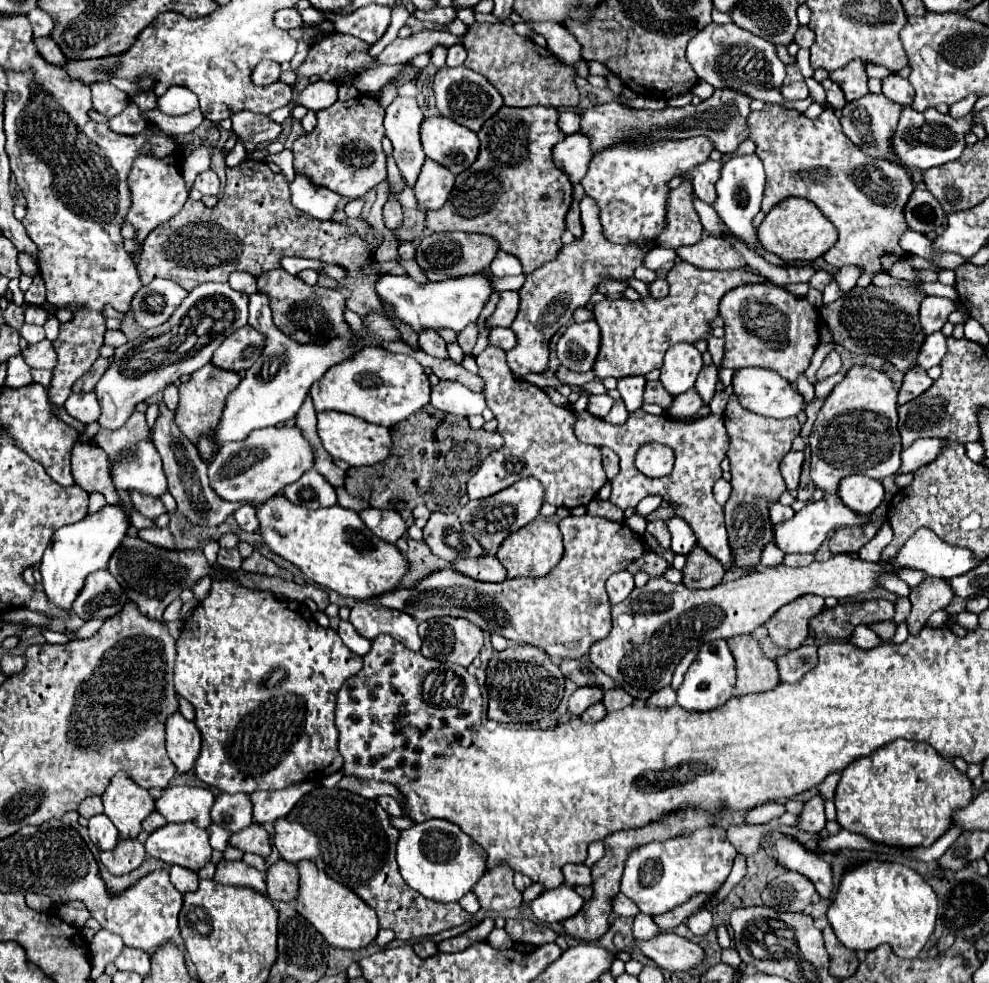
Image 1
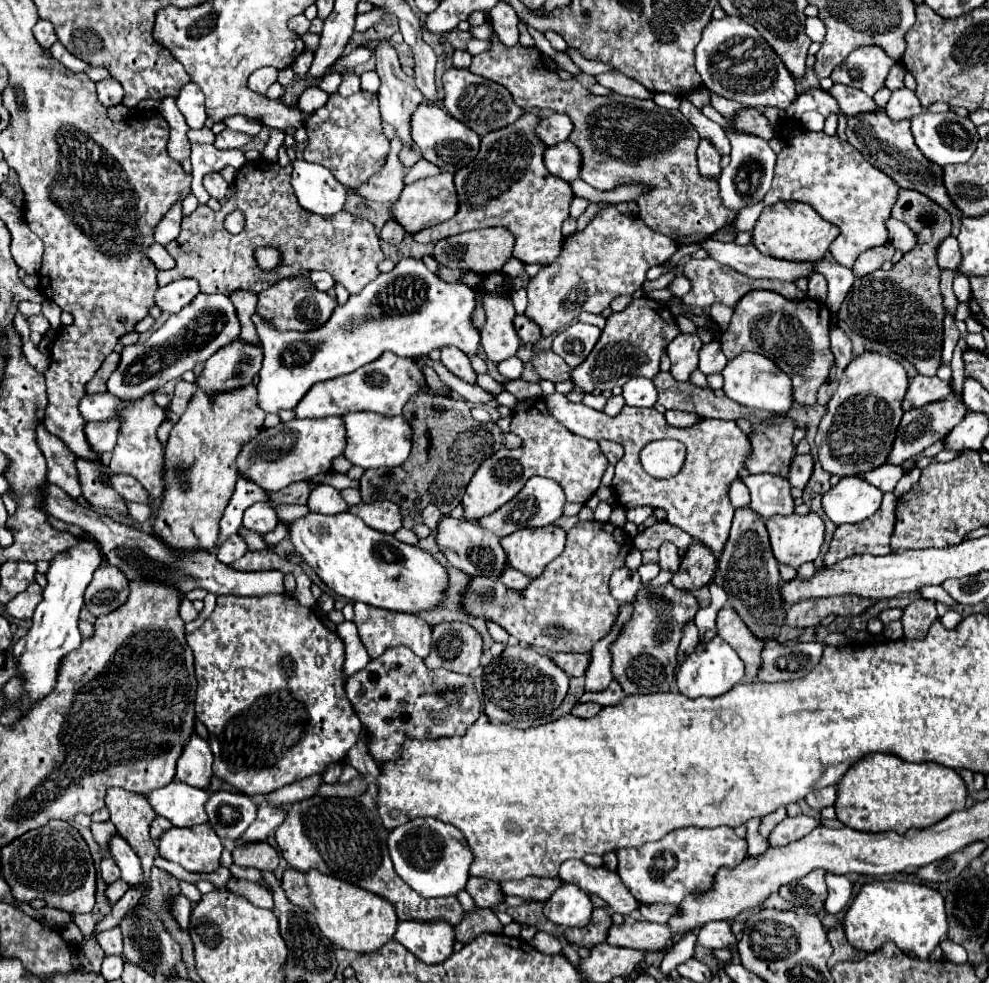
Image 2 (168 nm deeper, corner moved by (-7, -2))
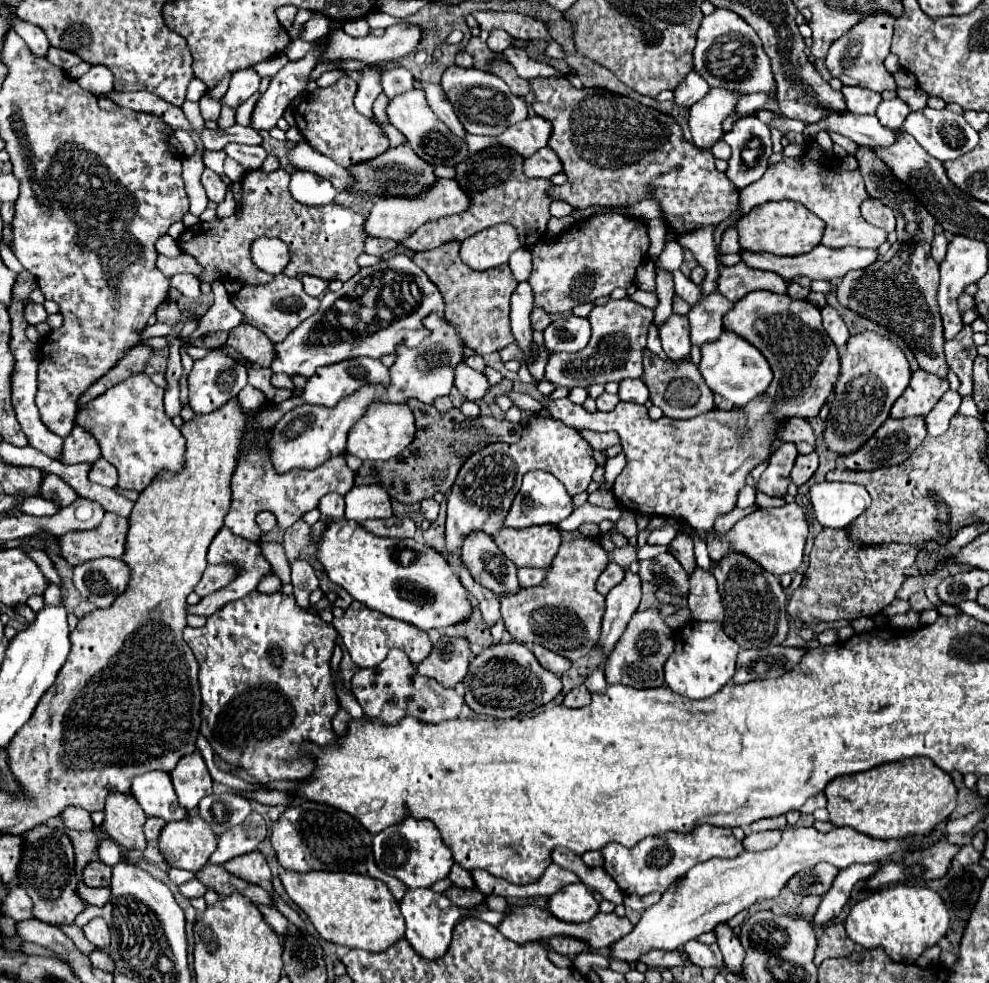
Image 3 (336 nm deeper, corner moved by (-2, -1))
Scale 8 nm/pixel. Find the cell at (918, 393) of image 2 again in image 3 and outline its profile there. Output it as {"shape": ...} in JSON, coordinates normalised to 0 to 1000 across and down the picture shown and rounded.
{"shape":[[[926,376],[916,399],[904,409],[900,423],[916,425],[916,423],[936,423],[959,397],[959,387],[942,383],[934,376]]]}

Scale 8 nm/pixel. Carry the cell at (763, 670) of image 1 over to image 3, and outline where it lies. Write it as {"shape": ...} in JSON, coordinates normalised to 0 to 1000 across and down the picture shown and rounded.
{"shape":[[[704,578],[704,582],[698,586],[696,619],[700,623],[700,631],[704,633],[732,635],[732,619],[726,604],[724,588],[720,584]]]}

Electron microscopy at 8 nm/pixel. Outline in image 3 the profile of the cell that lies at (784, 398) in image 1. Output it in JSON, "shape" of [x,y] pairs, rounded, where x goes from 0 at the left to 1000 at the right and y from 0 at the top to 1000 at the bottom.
{"shape":[[[730,338],[730,344],[726,348],[720,348],[718,352],[710,352],[708,378],[716,395],[722,401],[728,401],[736,409],[740,409],[744,415],[754,413],[758,407],[772,401],[781,389],[781,376],[775,364],[766,356],[762,356],[762,352],[758,352],[756,348],[752,348],[750,344],[738,338]]]}

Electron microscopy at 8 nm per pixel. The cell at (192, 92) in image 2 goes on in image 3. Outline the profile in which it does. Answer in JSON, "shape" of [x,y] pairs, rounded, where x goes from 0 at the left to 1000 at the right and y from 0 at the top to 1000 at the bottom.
{"shape":[[[196,79],[190,85],[190,94],[188,94],[188,102],[192,104],[200,104],[204,100],[204,96],[208,94],[208,87],[204,87],[204,83],[200,83],[200,79]]]}

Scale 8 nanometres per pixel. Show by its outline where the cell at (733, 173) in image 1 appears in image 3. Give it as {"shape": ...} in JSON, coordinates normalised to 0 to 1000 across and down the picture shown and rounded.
{"shape":[[[764,118],[750,120],[730,138],[730,142],[740,151],[734,179],[746,193],[772,179],[777,161],[781,159],[779,132],[772,124],[768,124]]]}

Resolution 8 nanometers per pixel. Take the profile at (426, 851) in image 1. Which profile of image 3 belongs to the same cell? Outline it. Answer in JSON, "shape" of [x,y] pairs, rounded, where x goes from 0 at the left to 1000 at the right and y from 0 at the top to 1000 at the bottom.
{"shape":[[[413,830],[378,850],[378,875],[386,887],[400,891],[413,903],[437,903],[437,899],[451,893],[459,881],[457,865],[449,859],[441,840],[435,834]]]}

